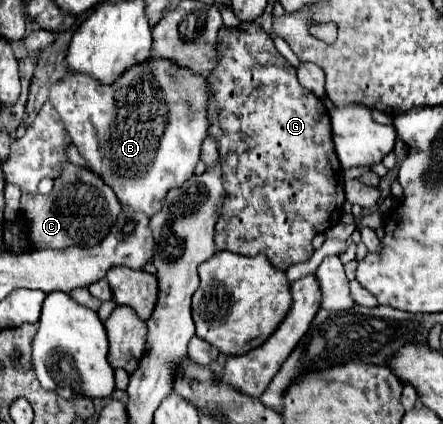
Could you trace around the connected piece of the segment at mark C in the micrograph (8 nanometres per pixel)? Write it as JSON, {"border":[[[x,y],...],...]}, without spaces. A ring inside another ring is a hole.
{"border":[[[70,162],[64,164],[60,178],[54,182],[52,194],[48,196],[24,194],[20,202],[20,212],[28,220],[30,242],[36,248],[68,248],[68,246],[90,248],[108,234],[120,210],[122,208],[116,194],[108,184],[104,184],[104,180],[100,180],[100,176]]]}

